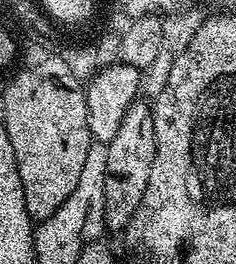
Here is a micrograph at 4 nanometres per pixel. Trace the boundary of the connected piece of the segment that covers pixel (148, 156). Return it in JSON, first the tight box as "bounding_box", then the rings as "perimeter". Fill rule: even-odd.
{"bounding_box":[104,101,156,232],"perimeter":[[[135,101],[124,113],[124,121],[120,121],[120,129],[116,129],[116,137],[107,144],[108,173],[105,175],[104,211],[105,225],[109,232],[125,232],[132,221],[136,209],[140,209],[140,201],[144,197],[144,189],[148,189],[148,177],[152,177],[152,165],[156,157],[156,129],[154,128],[154,112],[146,101]]]}

